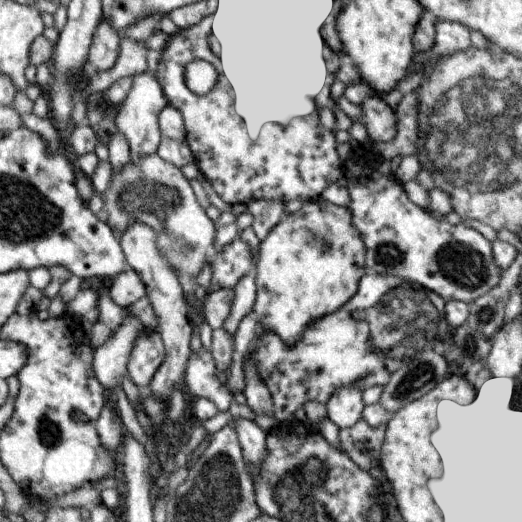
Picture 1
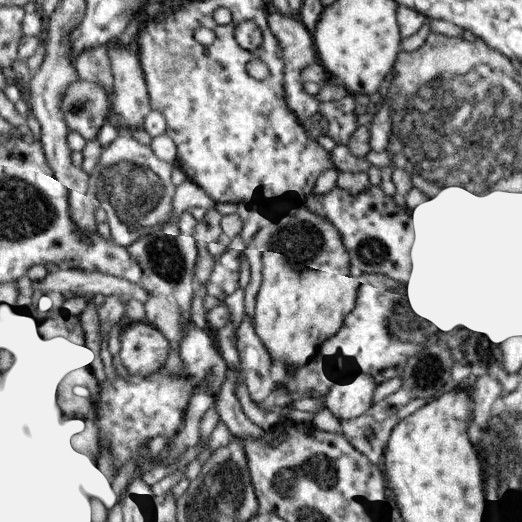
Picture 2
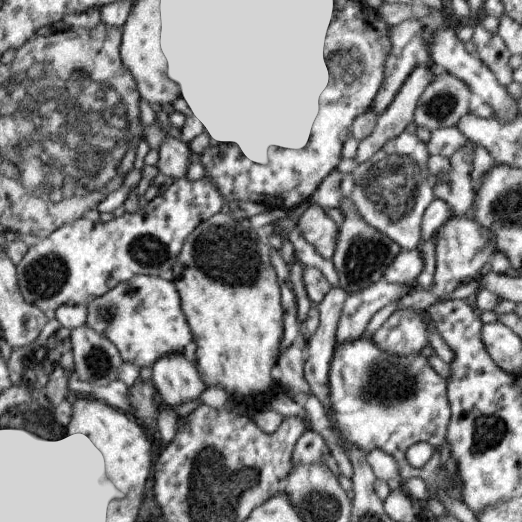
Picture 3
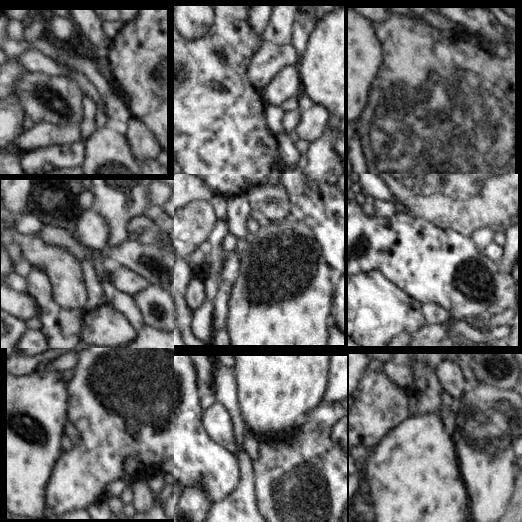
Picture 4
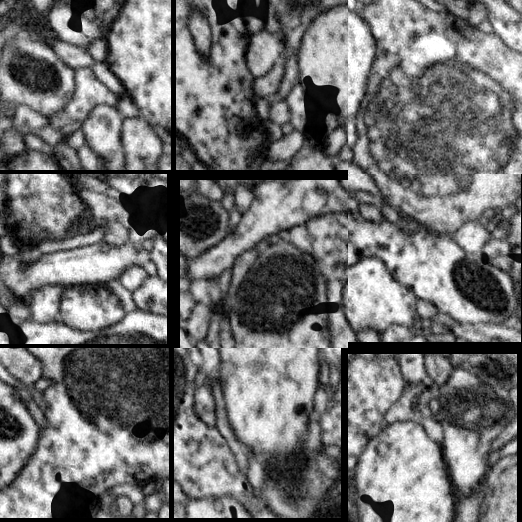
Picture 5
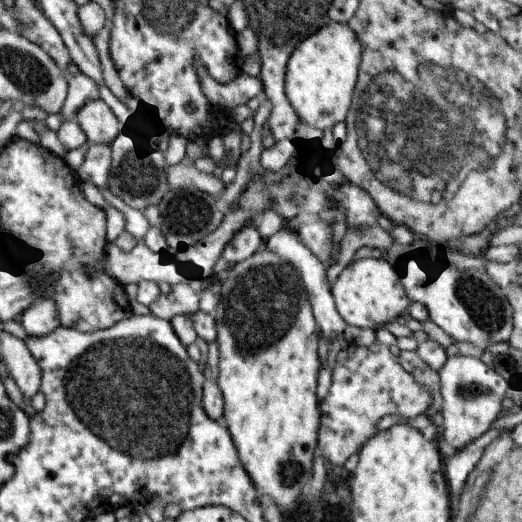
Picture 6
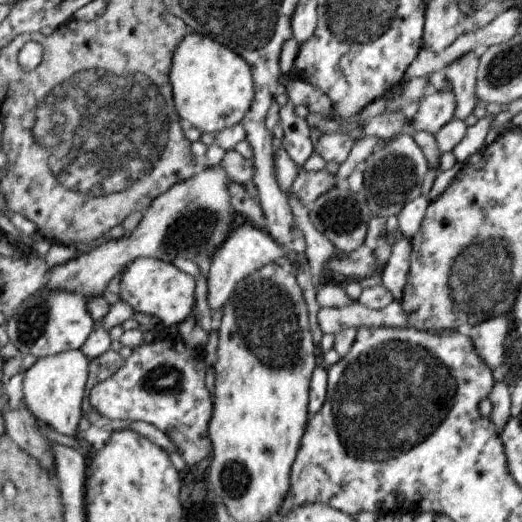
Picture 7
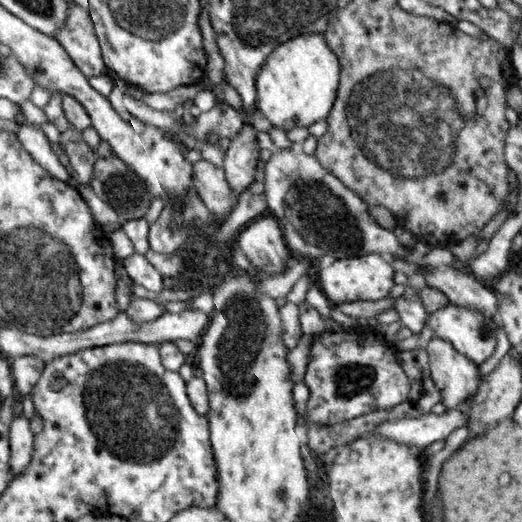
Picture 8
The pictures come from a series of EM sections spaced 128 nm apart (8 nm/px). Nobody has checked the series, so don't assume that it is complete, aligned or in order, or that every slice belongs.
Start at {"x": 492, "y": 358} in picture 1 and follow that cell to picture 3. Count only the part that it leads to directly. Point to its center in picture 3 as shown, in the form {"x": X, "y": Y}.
{"x": 19, "y": 323}

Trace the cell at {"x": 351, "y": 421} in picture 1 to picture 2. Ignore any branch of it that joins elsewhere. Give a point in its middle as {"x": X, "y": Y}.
{"x": 351, "y": 398}

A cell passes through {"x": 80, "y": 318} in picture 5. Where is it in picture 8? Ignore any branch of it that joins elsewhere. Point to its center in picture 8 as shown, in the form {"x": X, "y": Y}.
{"x": 49, "y": 269}

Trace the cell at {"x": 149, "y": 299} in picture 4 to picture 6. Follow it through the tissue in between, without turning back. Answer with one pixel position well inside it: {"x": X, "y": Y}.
{"x": 182, "y": 300}

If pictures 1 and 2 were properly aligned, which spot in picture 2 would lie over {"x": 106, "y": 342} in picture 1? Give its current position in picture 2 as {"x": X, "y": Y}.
{"x": 114, "y": 344}

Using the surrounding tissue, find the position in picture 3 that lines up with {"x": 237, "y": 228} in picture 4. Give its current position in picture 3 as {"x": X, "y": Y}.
{"x": 279, "y": 231}

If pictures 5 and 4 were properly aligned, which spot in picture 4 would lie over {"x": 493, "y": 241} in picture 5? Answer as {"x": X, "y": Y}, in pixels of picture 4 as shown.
{"x": 490, "y": 245}

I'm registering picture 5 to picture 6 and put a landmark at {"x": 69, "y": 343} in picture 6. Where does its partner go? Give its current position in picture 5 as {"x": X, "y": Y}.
{"x": 62, "y": 338}

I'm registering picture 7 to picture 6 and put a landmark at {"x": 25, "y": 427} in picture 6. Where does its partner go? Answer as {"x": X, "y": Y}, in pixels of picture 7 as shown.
{"x": 496, "y": 427}

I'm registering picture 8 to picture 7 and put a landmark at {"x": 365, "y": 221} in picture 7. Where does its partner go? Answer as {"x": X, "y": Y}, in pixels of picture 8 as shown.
{"x": 160, "y": 228}

